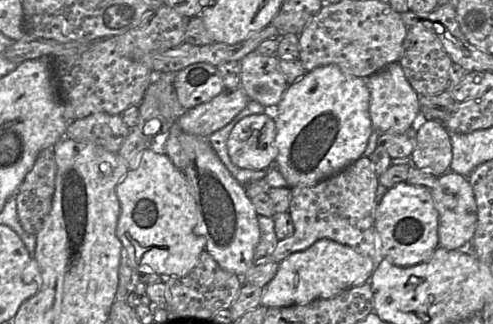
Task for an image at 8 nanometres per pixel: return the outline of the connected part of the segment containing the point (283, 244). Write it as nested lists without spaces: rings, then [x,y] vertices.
[[[362,156],[342,171],[313,185],[290,188],[291,200],[288,212],[294,223],[294,232],[278,240],[270,254],[272,258],[280,263],[292,253],[304,251],[316,241],[327,238],[369,256],[376,267],[376,264],[383,259],[375,229],[378,177],[370,159]]]

